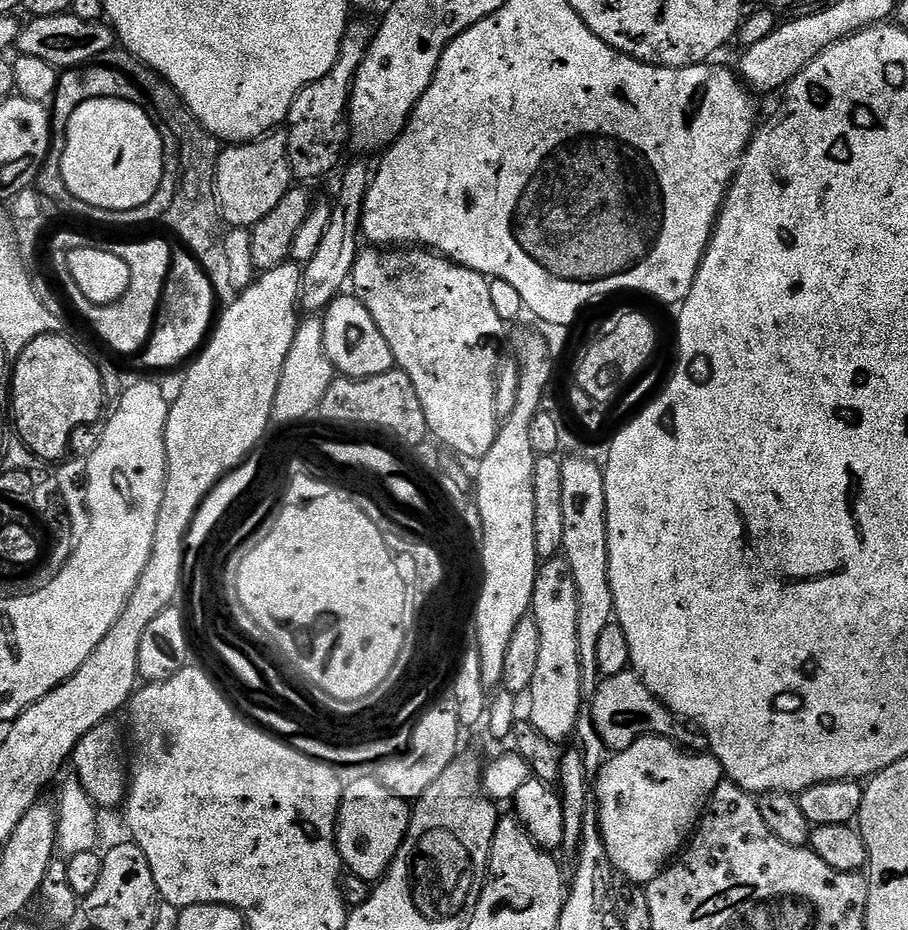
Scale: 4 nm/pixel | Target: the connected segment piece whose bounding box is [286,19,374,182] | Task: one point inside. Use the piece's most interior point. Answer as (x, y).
(318, 131)

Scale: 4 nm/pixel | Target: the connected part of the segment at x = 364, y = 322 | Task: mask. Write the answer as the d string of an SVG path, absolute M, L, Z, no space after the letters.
M355 294L337 296L336 299L330 301L322 315L324 349L333 369L341 377L349 380L365 380L393 371L394 361L390 354L390 346L386 343L386 338L382 338L382 330L378 330L374 318L370 318L370 310L362 306L362 302Z

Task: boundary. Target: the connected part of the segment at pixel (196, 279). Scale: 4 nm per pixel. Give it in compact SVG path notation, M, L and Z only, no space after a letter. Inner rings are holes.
M180 246L173 247L166 286L162 290L160 308L156 311L156 325L152 327L152 337L144 351L138 356L142 367L172 368L175 364L183 365L201 351L214 324L212 307L216 304L212 280L204 273L203 266L191 252Z

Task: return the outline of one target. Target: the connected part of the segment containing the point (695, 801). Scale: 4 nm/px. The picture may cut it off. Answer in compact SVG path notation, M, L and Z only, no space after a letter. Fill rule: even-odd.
M644 736L634 746L626 750L609 755L601 764L599 772L594 776L594 804L598 809L598 819L600 822L600 833L606 846L609 865L613 869L617 868L621 872L625 881L646 886L658 873L664 871L666 865L685 847L686 841L691 837L699 819L708 807L708 799L714 794L714 790L719 786L721 780L725 779L724 772L720 769L720 764L715 756L705 754L705 756L691 756L688 752L683 752L680 746L677 746L671 740L664 740L660 736Z

